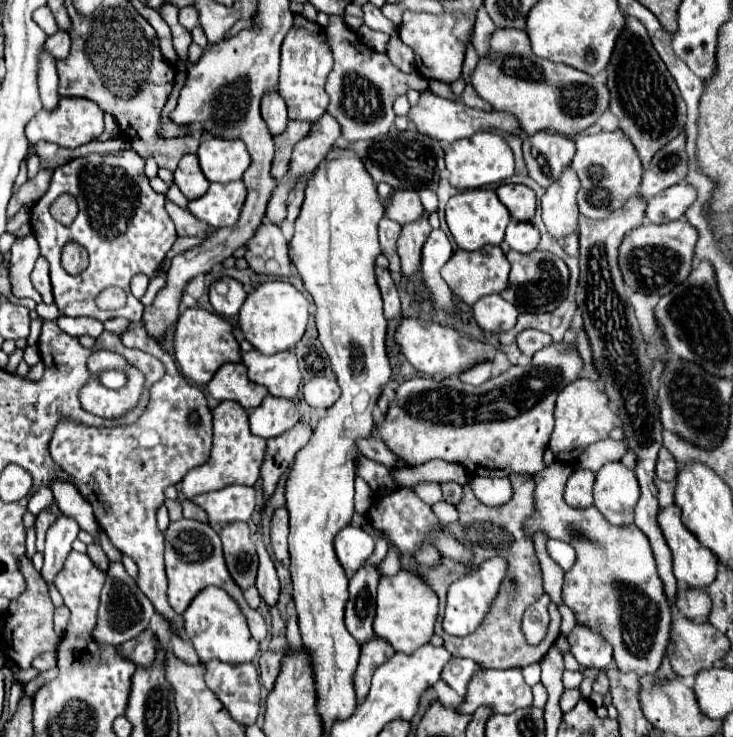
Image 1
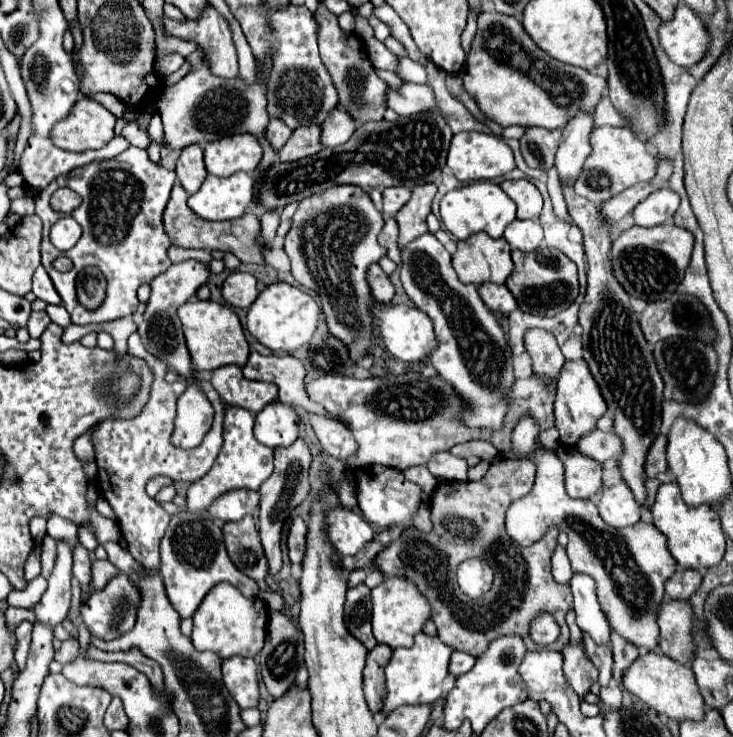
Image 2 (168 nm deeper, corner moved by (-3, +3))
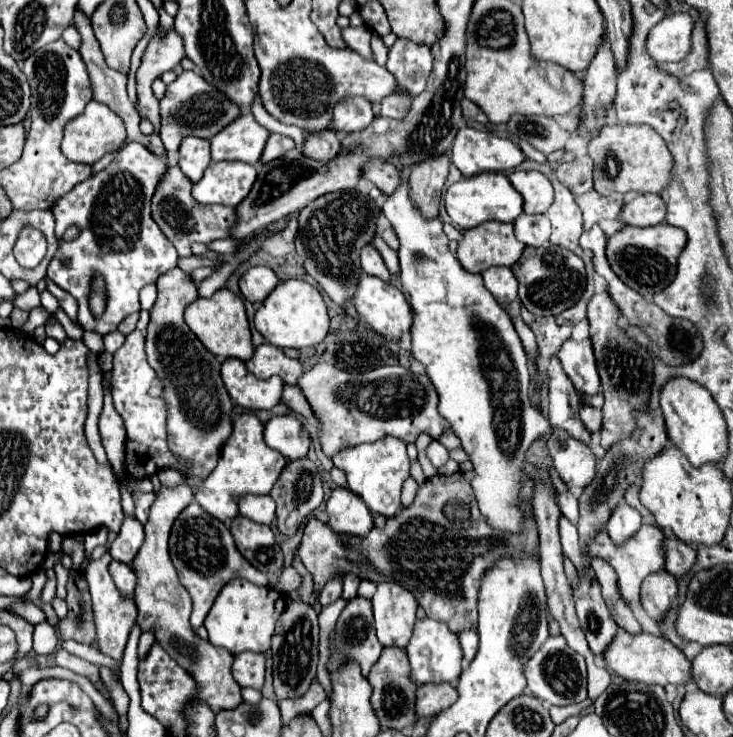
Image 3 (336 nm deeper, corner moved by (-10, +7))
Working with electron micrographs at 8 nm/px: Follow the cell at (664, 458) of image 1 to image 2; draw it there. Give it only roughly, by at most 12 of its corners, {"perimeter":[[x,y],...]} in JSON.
{"perimeter":[[657,435],[647,451],[645,475],[667,471],[667,437]]}

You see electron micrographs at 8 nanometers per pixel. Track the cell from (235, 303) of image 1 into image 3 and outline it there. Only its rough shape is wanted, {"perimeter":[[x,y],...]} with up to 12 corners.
{"perimeter":[[250,267],[240,291],[250,303],[264,301],[278,285],[268,267]]}

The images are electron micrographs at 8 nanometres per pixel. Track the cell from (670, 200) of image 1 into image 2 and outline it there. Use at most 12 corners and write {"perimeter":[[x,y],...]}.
{"perimeter":[[655,191],[633,209],[635,225],[671,221],[679,197]]}

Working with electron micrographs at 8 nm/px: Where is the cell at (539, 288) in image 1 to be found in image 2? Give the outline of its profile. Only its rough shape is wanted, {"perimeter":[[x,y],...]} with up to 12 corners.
{"perimeter":[[555,249],[513,251],[507,277],[521,311],[553,317],[579,291]]}

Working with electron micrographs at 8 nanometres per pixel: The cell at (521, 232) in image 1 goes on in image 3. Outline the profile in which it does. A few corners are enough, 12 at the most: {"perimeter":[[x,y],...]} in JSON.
{"perimeter":[[522,213],[514,235],[530,247],[542,247],[550,237],[546,215]]}

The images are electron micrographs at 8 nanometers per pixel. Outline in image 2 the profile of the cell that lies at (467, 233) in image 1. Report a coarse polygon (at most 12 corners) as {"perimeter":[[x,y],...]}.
{"perimeter":[[489,181],[441,199],[441,221],[457,239],[503,237],[515,203]]}

